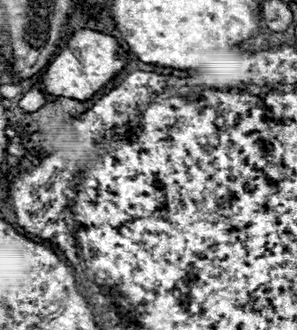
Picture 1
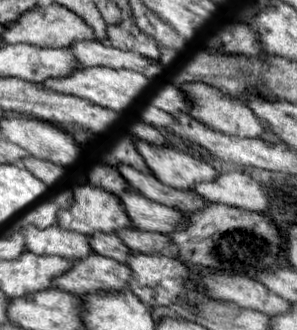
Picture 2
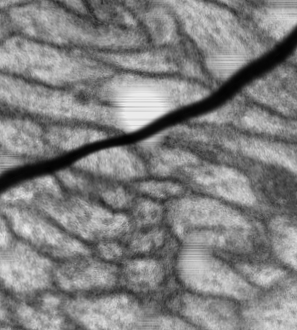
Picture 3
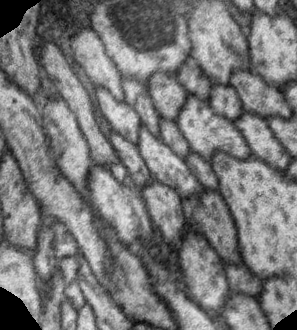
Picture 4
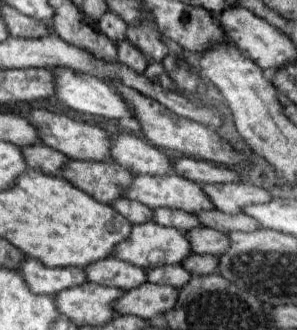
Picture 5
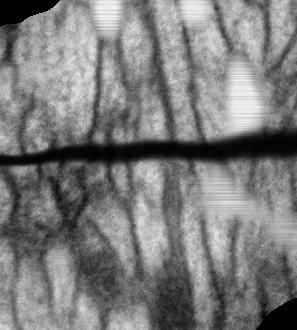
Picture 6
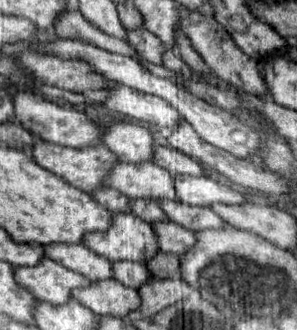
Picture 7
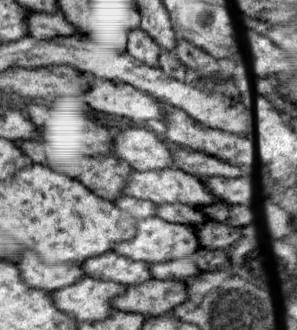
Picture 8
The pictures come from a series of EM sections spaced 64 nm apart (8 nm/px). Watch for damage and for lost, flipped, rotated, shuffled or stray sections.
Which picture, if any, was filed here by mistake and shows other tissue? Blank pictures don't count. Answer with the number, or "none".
1

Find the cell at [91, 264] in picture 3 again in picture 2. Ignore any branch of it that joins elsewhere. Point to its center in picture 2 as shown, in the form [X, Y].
[103, 274]

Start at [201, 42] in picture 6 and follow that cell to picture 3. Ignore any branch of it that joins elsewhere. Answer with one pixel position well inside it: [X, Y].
[53, 66]

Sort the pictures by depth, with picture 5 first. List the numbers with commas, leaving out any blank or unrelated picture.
5, 8, 7, 4, 2, 6, 3

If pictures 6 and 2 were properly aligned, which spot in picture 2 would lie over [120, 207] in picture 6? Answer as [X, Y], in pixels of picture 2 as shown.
[196, 209]

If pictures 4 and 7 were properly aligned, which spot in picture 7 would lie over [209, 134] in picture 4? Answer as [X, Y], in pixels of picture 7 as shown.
[116, 233]

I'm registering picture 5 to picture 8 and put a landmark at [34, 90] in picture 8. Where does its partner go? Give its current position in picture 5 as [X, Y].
[25, 91]

